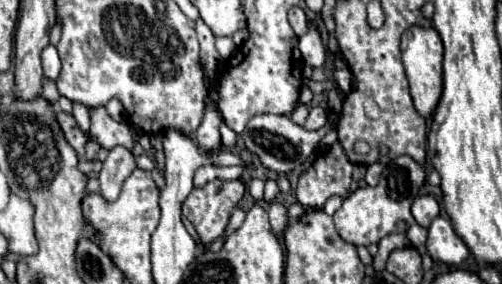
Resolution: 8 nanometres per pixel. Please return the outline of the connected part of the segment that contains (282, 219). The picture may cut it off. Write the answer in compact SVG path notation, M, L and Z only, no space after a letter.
M271 203L269 205L269 223L271 223L271 231L275 235L281 235L285 225L287 225L287 209L281 203Z

